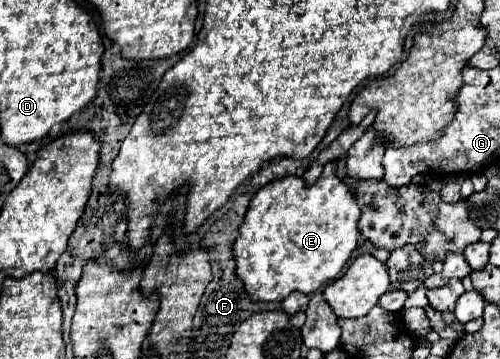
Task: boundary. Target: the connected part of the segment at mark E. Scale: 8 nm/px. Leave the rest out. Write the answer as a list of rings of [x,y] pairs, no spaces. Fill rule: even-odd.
[[[332,160],[324,166],[324,174],[310,188],[300,176],[284,176],[268,182],[260,188],[246,212],[246,218],[240,226],[240,236],[234,242],[234,258],[236,258],[236,274],[242,278],[248,294],[254,300],[274,302],[284,300],[290,292],[298,290],[304,294],[312,294],[326,284],[326,280],[338,278],[344,264],[350,260],[354,248],[358,246],[360,230],[360,206],[356,202],[354,192],[348,188],[344,180],[336,176],[338,162]]]

